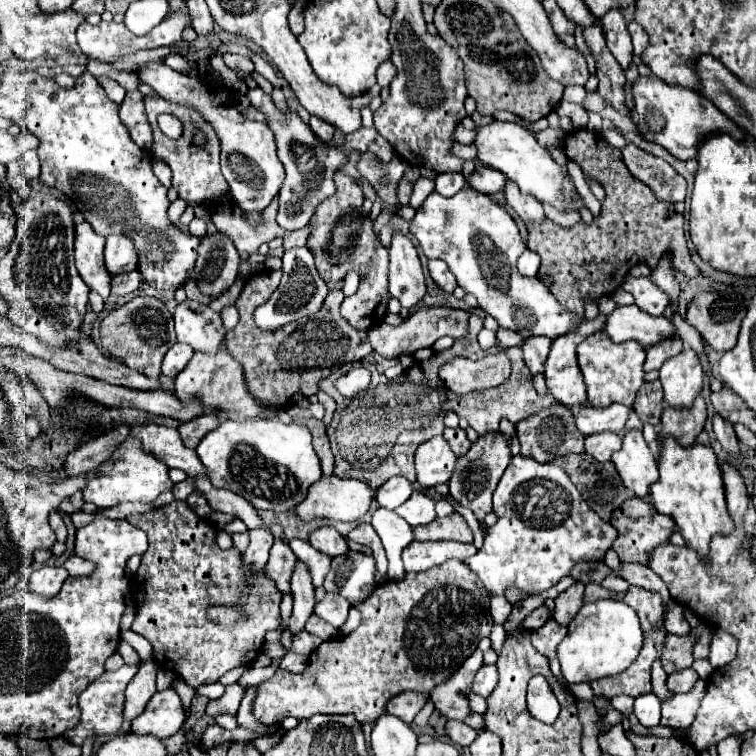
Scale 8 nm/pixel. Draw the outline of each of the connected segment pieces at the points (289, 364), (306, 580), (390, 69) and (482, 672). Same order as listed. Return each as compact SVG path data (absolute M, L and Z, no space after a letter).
M263 270L251 274L235 304L241 320L235 330L227 332L225 346L231 350L235 360L243 364L247 388L251 390L251 394L255 394L255 398L259 398L265 406L277 406L281 410L287 410L293 406L293 398L307 398L311 394L317 394L319 382L335 374L343 364L357 362L373 354L373 346L369 342L367 330L351 326L339 314L339 306L345 298L343 290L331 290L321 310L313 314L307 322L291 322L267 334L257 330L251 314L255 306L263 304L269 298L269 294L277 288L279 280L281 270Z
M299 562L295 570L295 578L291 580L291 592L293 592L293 614L289 618L289 630L293 636L297 636L305 628L307 618L313 614L315 604L315 588L311 584L309 570L303 562Z
M385 60L385 62L377 68L377 84L379 84L381 88L385 88L385 86L391 84L393 76L395 76L395 66L393 66L389 60Z
M481 666L475 680L473 680L473 692L487 698L497 686L497 666Z

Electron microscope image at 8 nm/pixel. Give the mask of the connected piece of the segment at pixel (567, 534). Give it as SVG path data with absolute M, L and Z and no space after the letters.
M513 456L503 478L493 494L493 512L497 514L497 524L487 530L481 550L467 558L465 564L479 576L481 584L487 588L489 596L503 596L507 588L517 588L527 596L535 596L551 586L555 586L563 576L569 576L573 566L579 562L599 562L605 558L617 530L599 518L597 512L589 508L575 484L571 484L567 472L555 464L539 464L531 458Z

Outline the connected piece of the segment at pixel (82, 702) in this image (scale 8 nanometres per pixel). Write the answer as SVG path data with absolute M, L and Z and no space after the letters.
M125 664L119 670L105 672L97 680L93 680L83 690L83 694L79 696L79 708L81 708L81 720L79 720L79 724L75 728L69 728L63 734L63 738L69 740L71 744L81 746L87 738L97 740L97 738L103 738L103 736L117 734L119 728L121 728L121 724L123 724L123 702L125 702L123 692L125 692L127 682L137 674L137 670L139 670L137 664Z

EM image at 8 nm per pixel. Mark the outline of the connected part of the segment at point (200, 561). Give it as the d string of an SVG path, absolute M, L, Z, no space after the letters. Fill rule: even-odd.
M173 500L169 506L145 512L145 514L131 514L127 522L141 528L149 536L149 548L141 556L141 566L135 574L135 602L137 614L131 630L147 638L153 646L155 664L163 670L177 672L189 686L199 684L213 684L219 678L237 668L249 666L263 650L265 634L269 630L277 630L281 616L279 616L279 602L281 592L263 570L263 580L255 580L257 576L249 576L243 570L243 554L237 548L221 550L217 548L215 528L209 526L203 518L199 518L183 500ZM207 604L239 604L247 610L247 618L233 628L223 628L207 618Z

